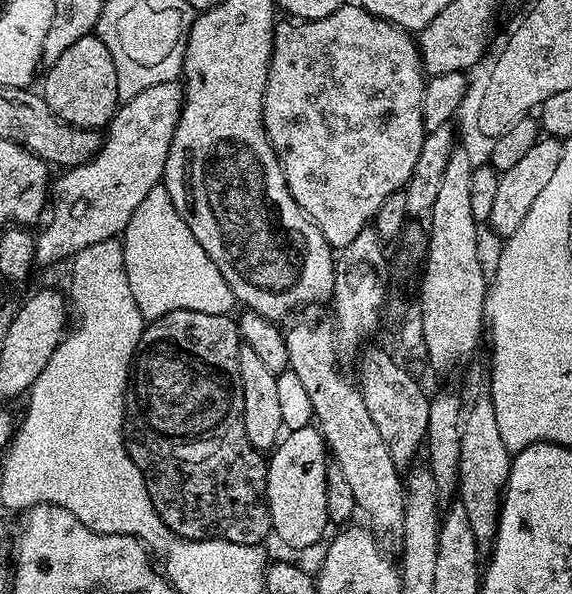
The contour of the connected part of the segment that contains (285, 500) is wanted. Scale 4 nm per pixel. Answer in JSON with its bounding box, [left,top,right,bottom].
[267,425,331,549]

